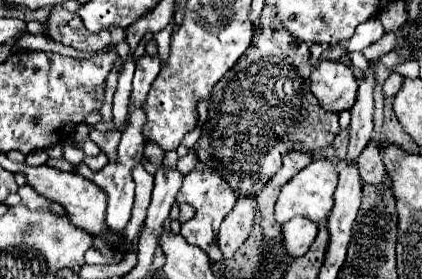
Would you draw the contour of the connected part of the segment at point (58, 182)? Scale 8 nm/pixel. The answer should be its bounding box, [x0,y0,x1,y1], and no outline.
[21,166,121,246]

